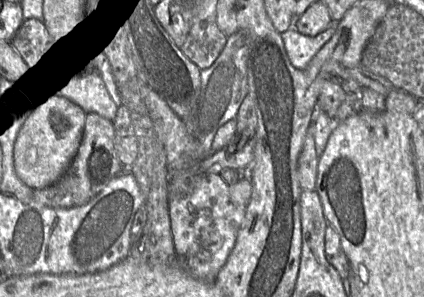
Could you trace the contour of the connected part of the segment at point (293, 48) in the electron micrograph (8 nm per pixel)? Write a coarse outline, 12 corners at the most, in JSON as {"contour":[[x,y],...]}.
{"contour":[[337,23],[316,36],[282,33],[291,64],[305,69],[333,37]]}

